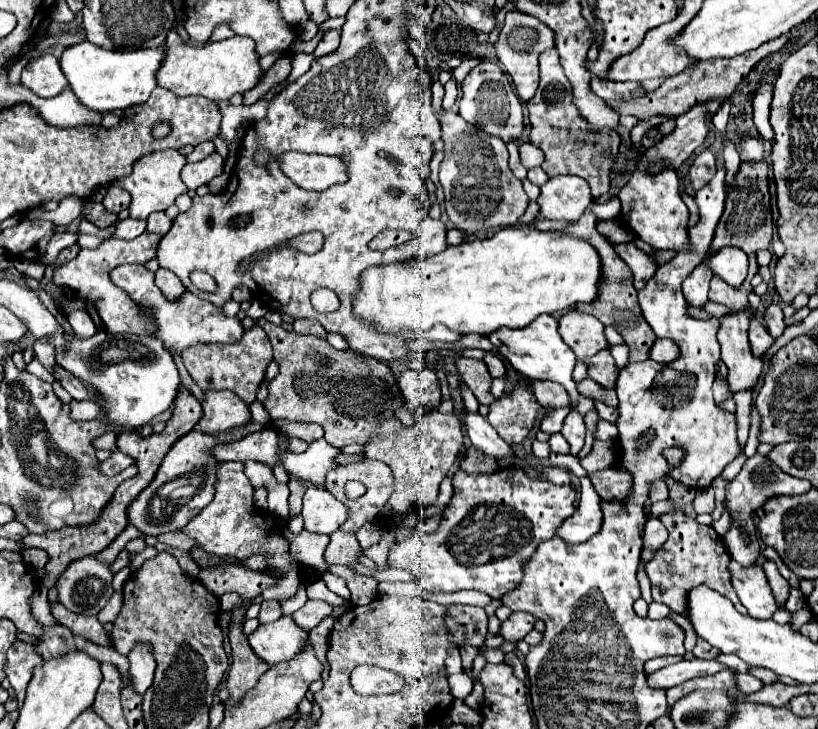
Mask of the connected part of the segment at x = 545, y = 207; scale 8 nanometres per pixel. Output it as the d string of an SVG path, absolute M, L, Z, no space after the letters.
M577 176L549 178L541 186L541 194L537 198L539 214L535 216L535 220L579 220L591 202L593 202L593 198L591 198L591 192L589 192L589 186L585 180L581 180Z

